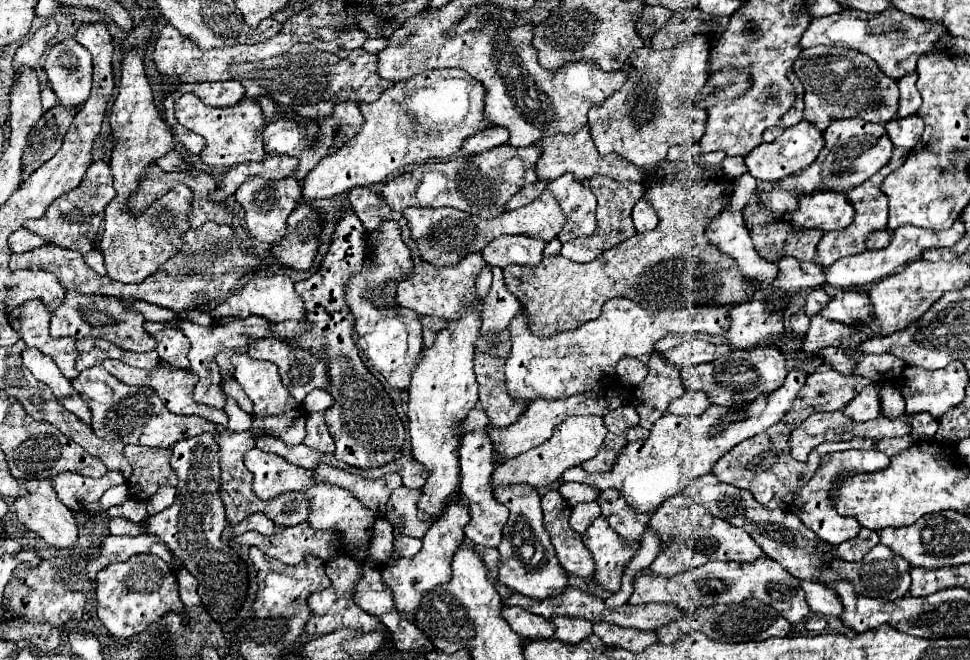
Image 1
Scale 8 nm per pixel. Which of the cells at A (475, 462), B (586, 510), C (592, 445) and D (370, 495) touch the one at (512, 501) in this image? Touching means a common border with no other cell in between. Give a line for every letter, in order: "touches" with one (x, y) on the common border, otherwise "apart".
A: touches (507, 517)
B: apart
C: touches (516, 483)
D: apart

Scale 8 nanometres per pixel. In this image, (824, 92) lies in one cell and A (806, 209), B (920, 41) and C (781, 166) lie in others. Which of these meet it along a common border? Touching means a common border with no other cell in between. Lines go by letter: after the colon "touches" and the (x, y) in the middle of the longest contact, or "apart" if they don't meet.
A: apart
B: touches (859, 52)
C: touches (813, 126)

